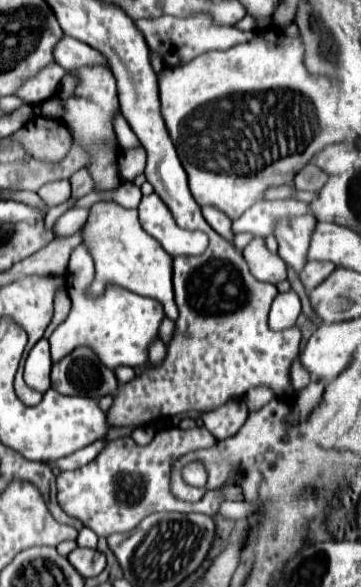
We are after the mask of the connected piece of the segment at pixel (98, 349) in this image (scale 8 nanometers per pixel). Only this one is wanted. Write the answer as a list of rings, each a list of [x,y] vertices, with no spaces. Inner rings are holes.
[[[81,243],[71,253],[69,267],[67,267],[67,293],[71,297],[73,307],[67,319],[49,337],[53,363],[69,355],[75,347],[87,345],[87,347],[95,347],[95,353],[99,355],[101,363],[105,363],[111,369],[121,365],[129,365],[129,367],[145,365],[149,361],[147,351],[151,343],[157,339],[159,325],[165,317],[163,307],[155,299],[139,297],[119,287],[107,287],[103,295],[91,297],[89,285],[93,283],[93,277],[95,277],[95,269],[93,269],[91,253],[87,245]]]

